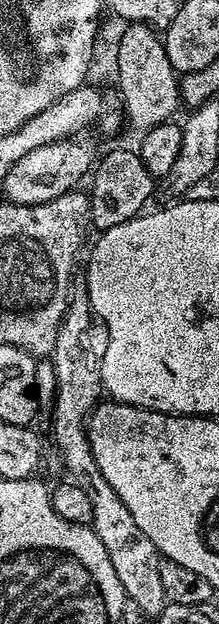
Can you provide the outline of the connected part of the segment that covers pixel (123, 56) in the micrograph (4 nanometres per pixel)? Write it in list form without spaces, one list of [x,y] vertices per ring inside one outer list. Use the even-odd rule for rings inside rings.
[[[128,24],[116,46],[116,78],[120,81],[118,93],[122,99],[127,125],[137,132],[154,128],[169,121],[176,109],[181,109],[180,83],[166,56],[161,35],[151,26]]]

